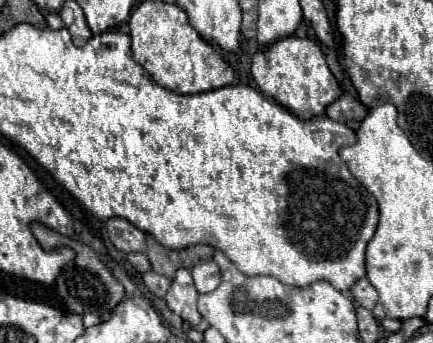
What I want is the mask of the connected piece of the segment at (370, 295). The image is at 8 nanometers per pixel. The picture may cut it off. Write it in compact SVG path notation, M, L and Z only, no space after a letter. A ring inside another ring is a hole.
M367 278L357 280L357 282L353 284L353 288L351 288L351 294L353 294L355 302L357 302L359 306L367 308L367 310L371 310L371 308L375 306L375 302L377 302L377 290L369 284Z

